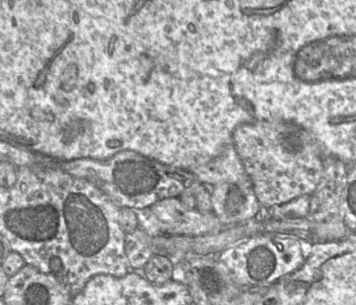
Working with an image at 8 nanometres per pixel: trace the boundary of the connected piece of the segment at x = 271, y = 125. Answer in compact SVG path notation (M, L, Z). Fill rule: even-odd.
M285 121L243 123L232 134L233 144L262 210L309 195L317 188L323 175L321 149L304 128Z

